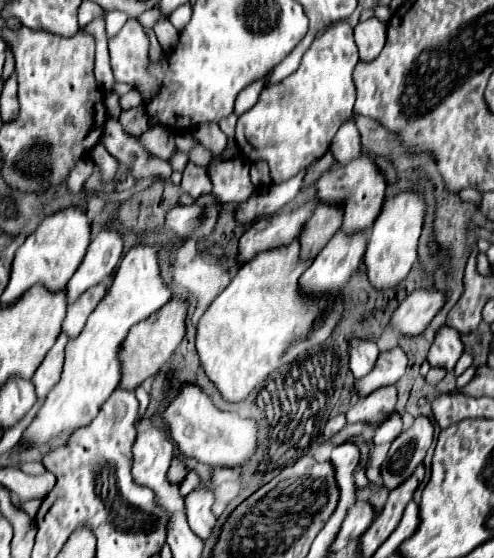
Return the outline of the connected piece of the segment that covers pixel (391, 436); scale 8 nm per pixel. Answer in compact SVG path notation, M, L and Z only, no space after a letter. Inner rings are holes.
M393 414L391 420L387 420L381 428L375 430L375 436L373 436L373 444L375 440L379 440L379 444L385 444L385 442L393 442L399 432L403 430L403 418L399 414Z

